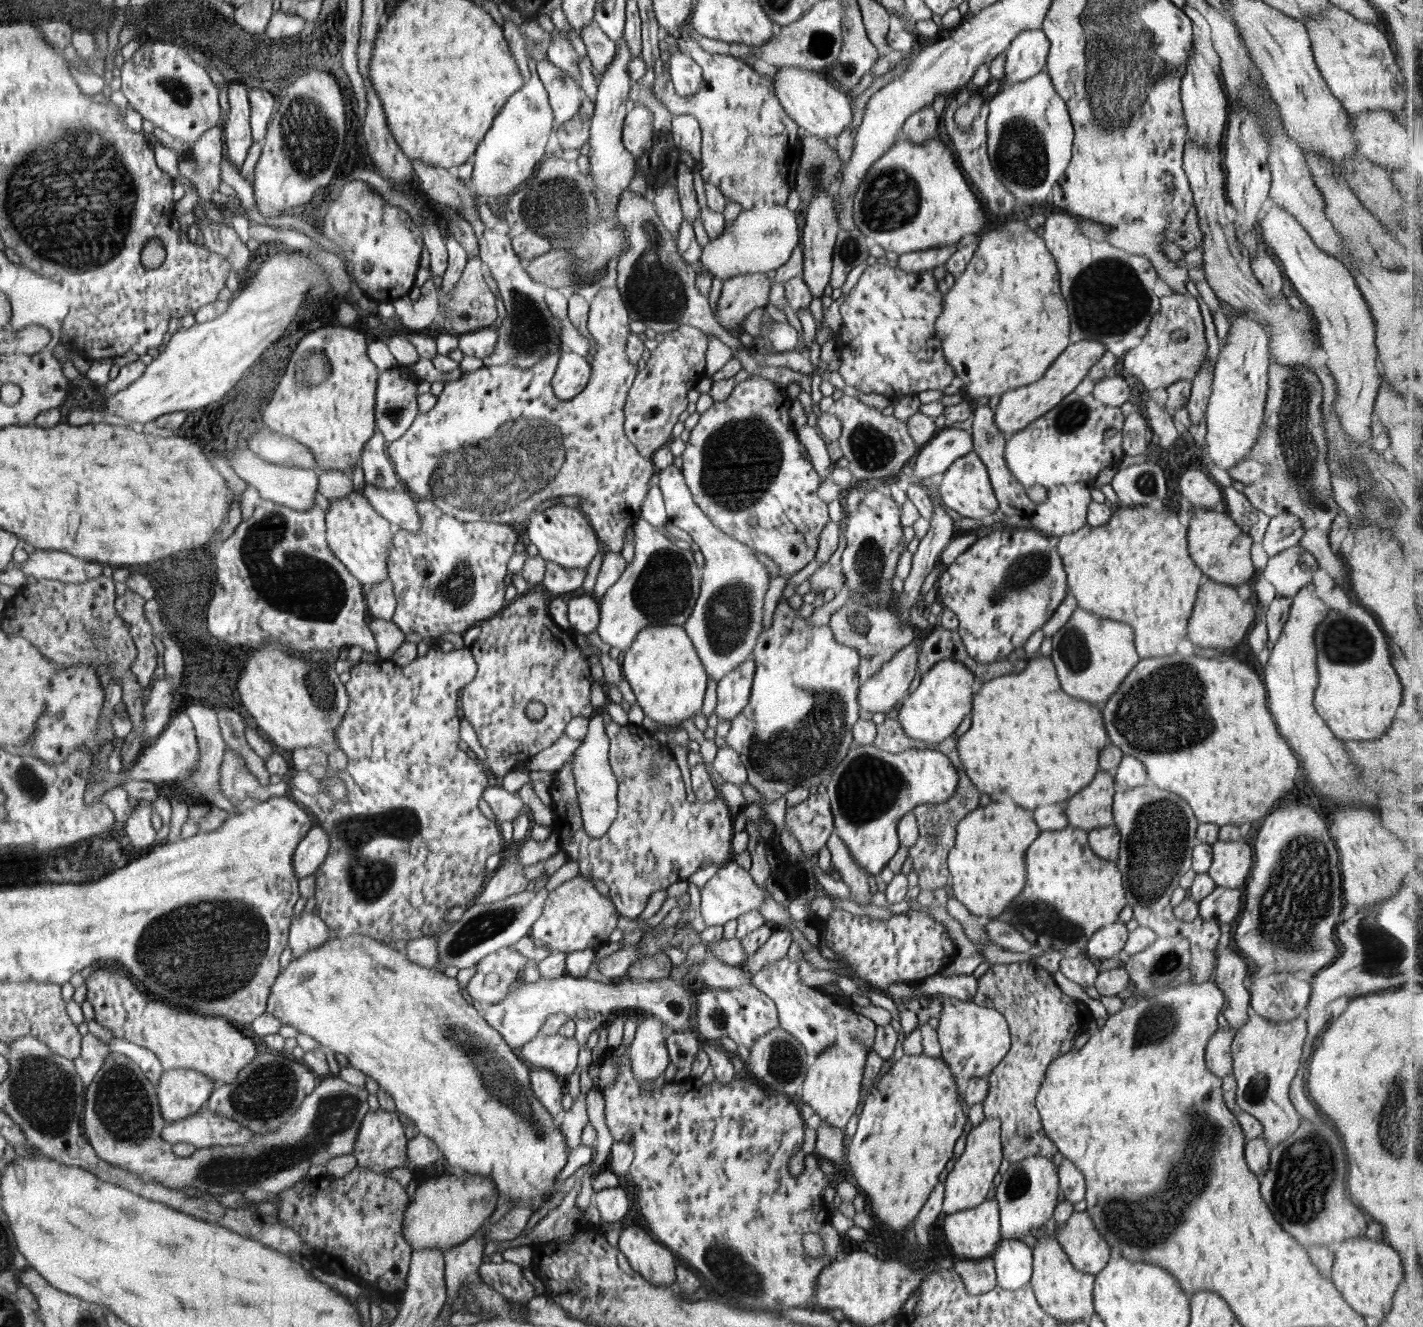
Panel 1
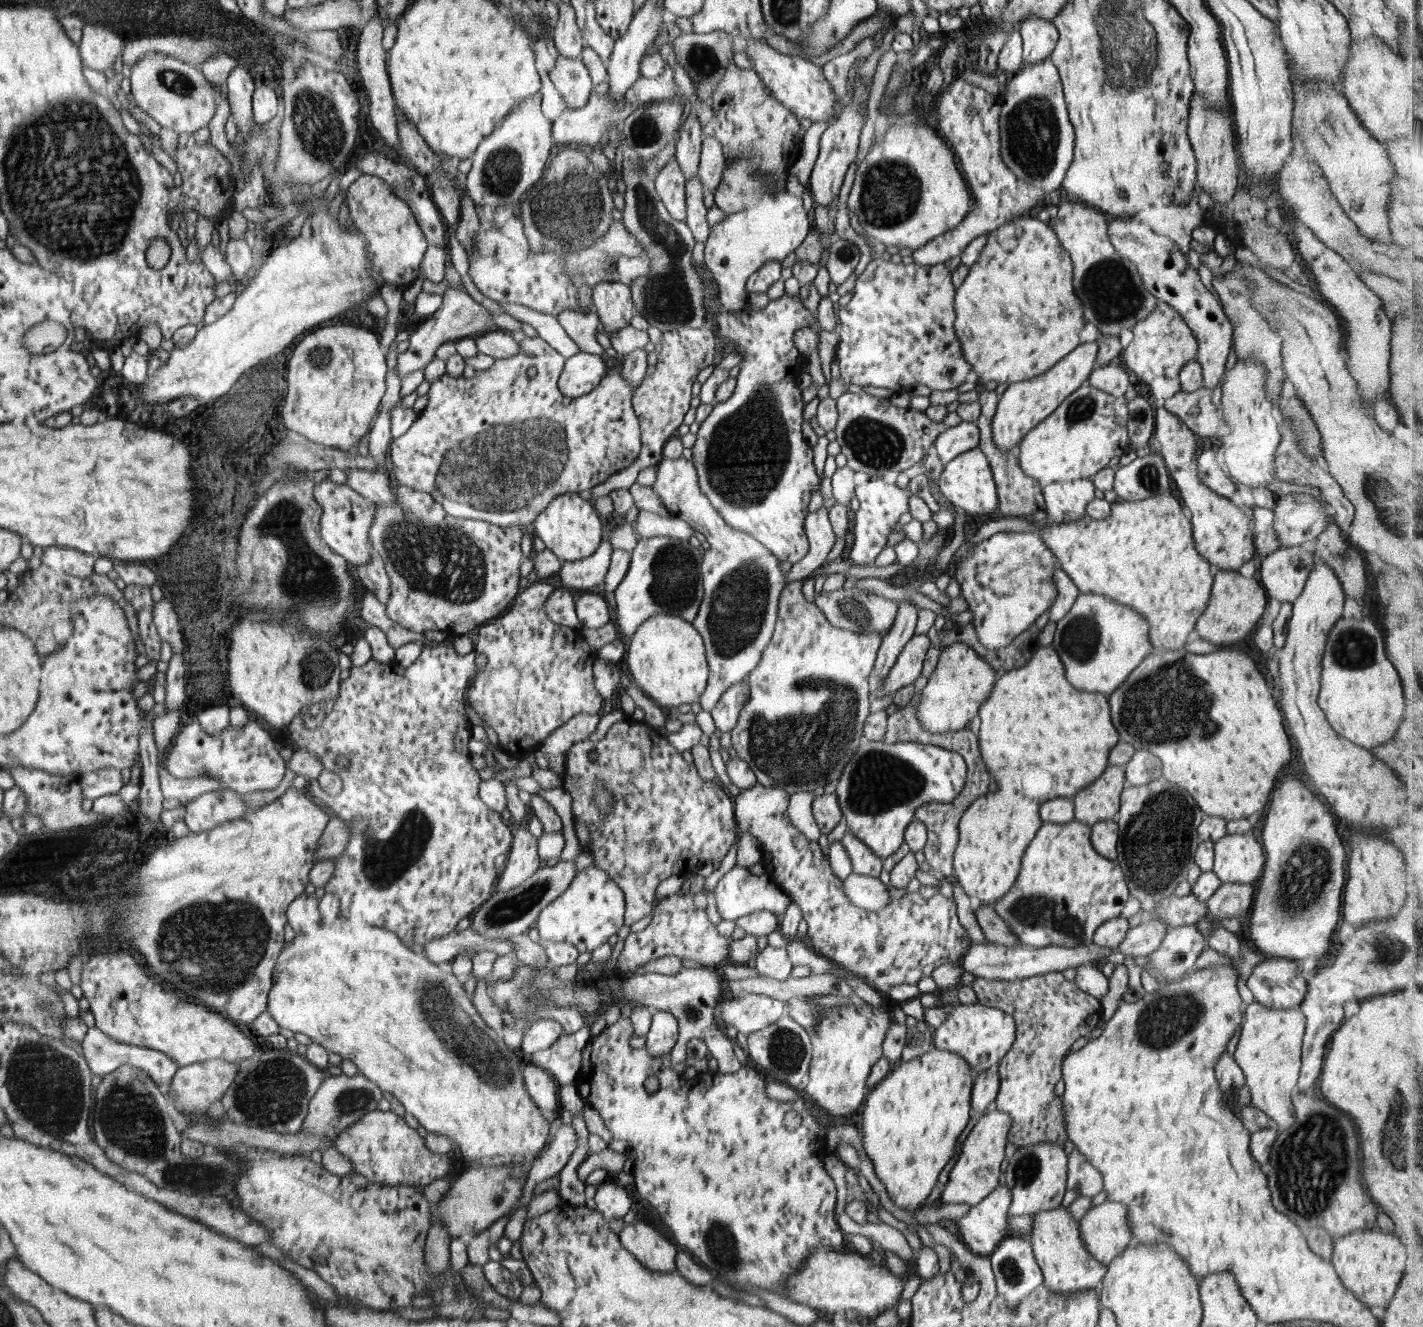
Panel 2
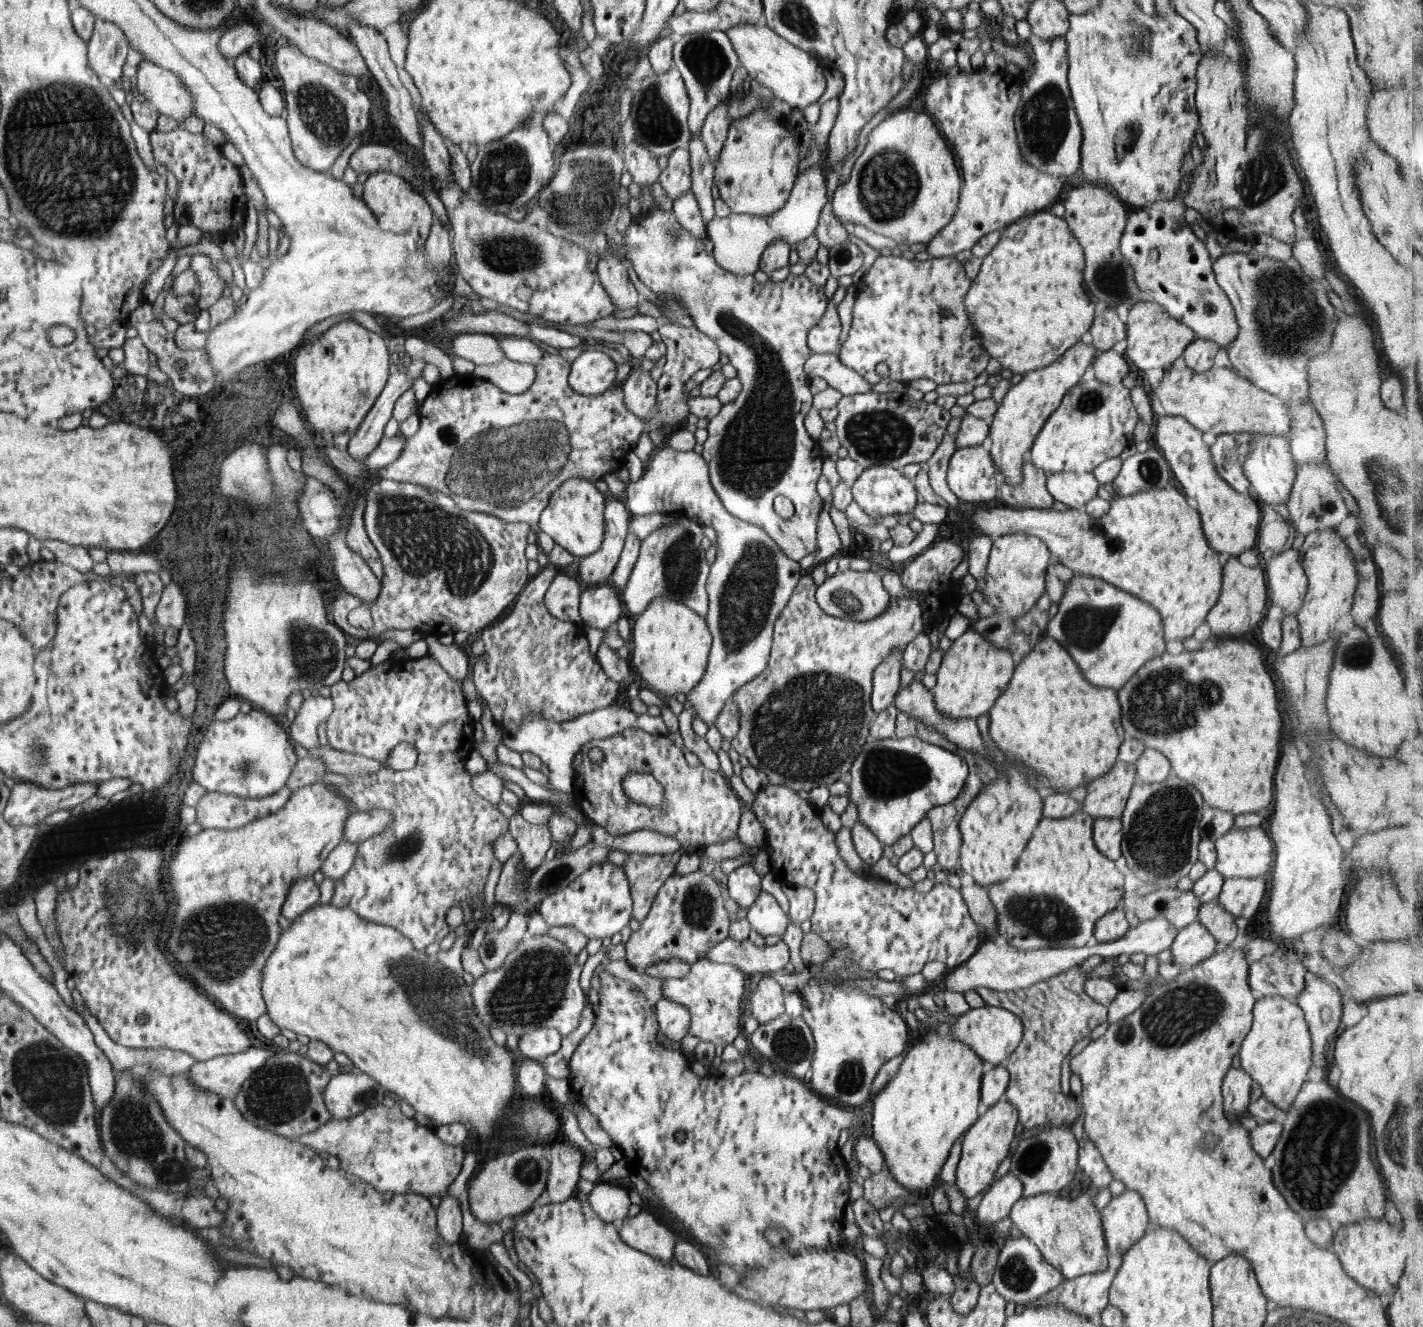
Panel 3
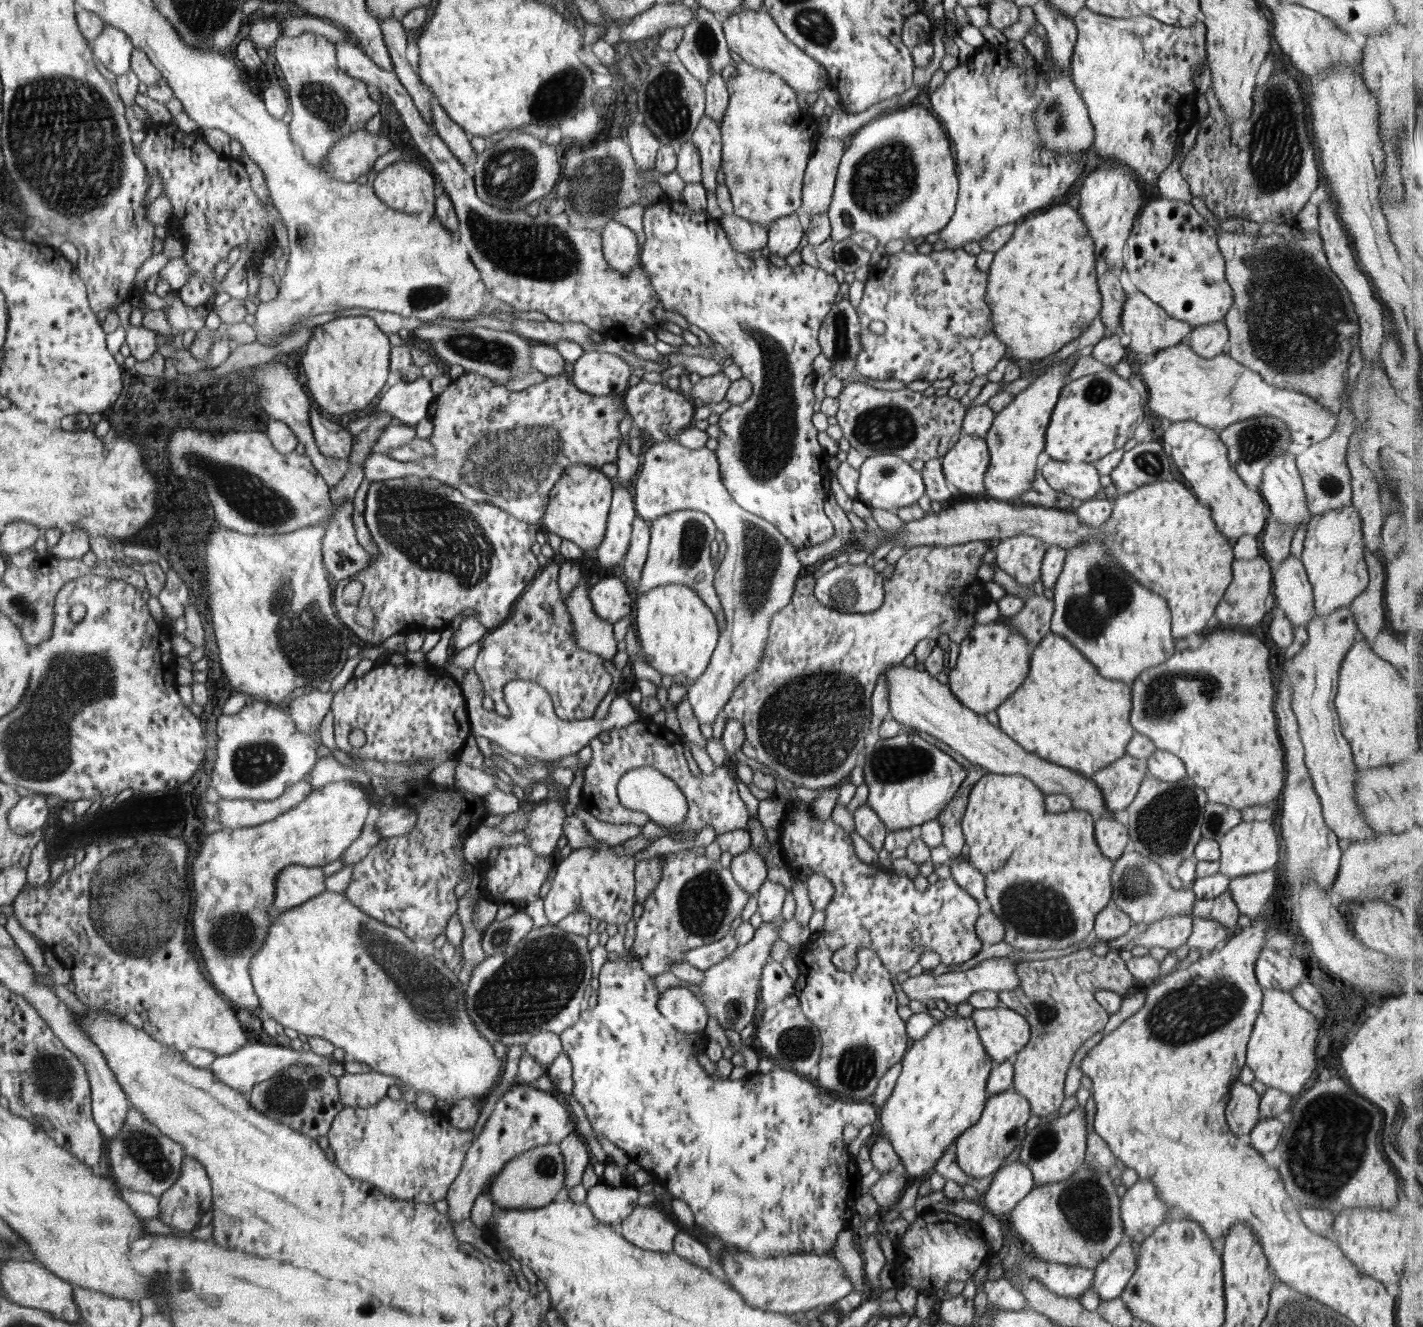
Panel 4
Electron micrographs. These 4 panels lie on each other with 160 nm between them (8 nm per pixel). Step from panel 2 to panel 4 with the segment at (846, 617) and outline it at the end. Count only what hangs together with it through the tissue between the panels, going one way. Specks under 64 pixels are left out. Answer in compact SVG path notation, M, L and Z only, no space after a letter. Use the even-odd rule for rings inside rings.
M843 563L830 571L821 572L821 575L814 582L813 593L820 604L833 611L866 614L874 612L884 602L884 581L882 572L878 572L866 564Z

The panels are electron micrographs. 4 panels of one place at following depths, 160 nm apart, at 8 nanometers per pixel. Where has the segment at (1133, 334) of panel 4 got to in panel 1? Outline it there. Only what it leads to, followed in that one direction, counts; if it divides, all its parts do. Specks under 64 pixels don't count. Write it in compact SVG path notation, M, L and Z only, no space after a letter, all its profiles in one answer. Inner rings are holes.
M1190 293L1172 295L1159 299L1160 308L1152 317L1142 342L1124 354L1124 372L1136 376L1147 391L1168 388L1180 380L1192 382L1206 359L1208 345L1200 305Z

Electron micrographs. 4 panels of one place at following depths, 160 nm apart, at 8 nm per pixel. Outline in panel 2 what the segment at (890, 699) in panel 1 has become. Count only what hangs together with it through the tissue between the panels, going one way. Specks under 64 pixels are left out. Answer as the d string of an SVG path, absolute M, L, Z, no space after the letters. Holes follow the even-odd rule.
M915 635L898 655L896 664L890 669L883 686L870 688L870 700L895 693L899 688L914 683L921 675L926 653L931 646L926 635Z

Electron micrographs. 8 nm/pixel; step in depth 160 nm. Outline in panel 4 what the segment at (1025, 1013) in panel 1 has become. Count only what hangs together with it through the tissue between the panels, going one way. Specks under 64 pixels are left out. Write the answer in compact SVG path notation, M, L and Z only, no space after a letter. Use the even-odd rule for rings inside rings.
M1085 948L1062 958L1021 962L1017 973L1019 985L999 992L1001 1005L1025 1016L1031 1028L1028 1044L1014 1056L1012 1089L1028 1100L1031 1115L1044 1119L1055 1116L1065 1100L1064 1080L1076 1050L1103 1030L1109 1020L1094 992L1103 988L1126 997L1139 988L1139 982L1114 949L1105 956L1096 956Z

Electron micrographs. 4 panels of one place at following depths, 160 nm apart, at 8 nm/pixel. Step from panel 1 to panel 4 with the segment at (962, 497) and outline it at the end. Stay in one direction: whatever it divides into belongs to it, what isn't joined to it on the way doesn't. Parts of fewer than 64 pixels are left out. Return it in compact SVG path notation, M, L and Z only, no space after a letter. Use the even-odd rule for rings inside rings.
M961 432L958 440L942 457L944 478L960 496L986 497L984 480L989 460L985 437Z

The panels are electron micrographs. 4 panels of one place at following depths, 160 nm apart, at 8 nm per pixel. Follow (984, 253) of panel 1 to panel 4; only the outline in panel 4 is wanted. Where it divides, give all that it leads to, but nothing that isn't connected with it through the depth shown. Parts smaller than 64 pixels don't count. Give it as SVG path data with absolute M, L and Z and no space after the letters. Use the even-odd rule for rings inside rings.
M1064 202L1017 222L1010 240L995 252L987 273L989 281L985 301L993 314L998 340L1006 346L1007 356L1012 361L1032 362L1052 357L1062 346L1079 338L1102 308L1093 238L1080 211Z

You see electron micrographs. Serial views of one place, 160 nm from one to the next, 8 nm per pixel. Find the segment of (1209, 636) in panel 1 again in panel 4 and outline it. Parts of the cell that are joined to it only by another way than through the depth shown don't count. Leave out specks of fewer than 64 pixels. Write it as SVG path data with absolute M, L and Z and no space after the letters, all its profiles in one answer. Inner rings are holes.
M1264 556L1249 561L1234 559L1232 568L1233 579L1215 610L1219 624L1226 624L1229 628L1230 626L1257 626L1272 606L1274 570Z

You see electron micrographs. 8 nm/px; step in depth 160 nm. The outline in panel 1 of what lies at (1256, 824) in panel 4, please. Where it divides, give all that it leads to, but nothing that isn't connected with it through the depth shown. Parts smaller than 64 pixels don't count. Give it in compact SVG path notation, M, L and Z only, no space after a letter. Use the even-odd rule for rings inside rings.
M1242 840L1212 845L1212 863L1207 872L1217 887L1243 888L1251 873L1252 848Z

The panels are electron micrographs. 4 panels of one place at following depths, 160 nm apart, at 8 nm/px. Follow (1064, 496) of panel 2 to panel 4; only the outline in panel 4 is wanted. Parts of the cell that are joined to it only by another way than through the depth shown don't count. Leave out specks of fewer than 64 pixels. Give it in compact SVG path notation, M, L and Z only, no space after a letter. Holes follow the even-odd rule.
M1050 459L1041 471L1046 483L1053 490L1072 498L1087 501L1102 495L1100 476L1095 463Z

